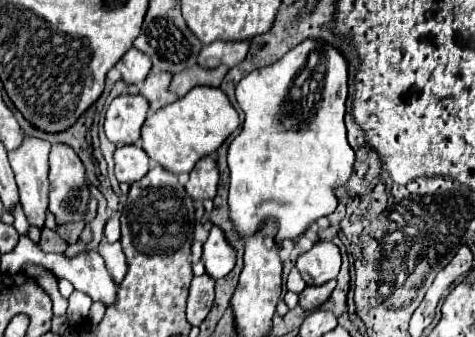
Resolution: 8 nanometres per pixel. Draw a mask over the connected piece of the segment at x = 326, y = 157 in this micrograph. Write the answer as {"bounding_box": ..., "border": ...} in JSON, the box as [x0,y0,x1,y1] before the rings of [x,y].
{"bounding_box":[228,40,354,242],"border":[[[304,40],[300,42],[296,48],[292,48],[288,54],[284,54],[284,58],[280,58],[278,62],[274,62],[272,66],[266,66],[266,68],[260,68],[260,70],[254,70],[252,74],[248,74],[246,78],[242,78],[236,86],[236,100],[244,112],[244,124],[242,124],[242,130],[240,134],[230,142],[228,146],[228,168],[230,168],[230,196],[228,196],[228,204],[230,204],[230,218],[234,222],[234,226],[238,228],[240,236],[246,240],[250,234],[254,234],[260,224],[266,220],[266,218],[276,218],[278,220],[278,236],[276,240],[282,242],[286,238],[290,240],[296,240],[298,236],[304,234],[304,230],[310,226],[310,222],[322,218],[322,216],[328,216],[336,210],[336,196],[334,196],[334,190],[338,186],[344,186],[352,174],[352,166],[354,166],[354,150],[350,148],[348,140],[346,140],[346,126],[344,126],[344,112],[346,112],[346,96],[348,96],[348,60],[344,58],[344,54],[334,48],[332,44],[328,42],[322,42],[322,40]]]}

